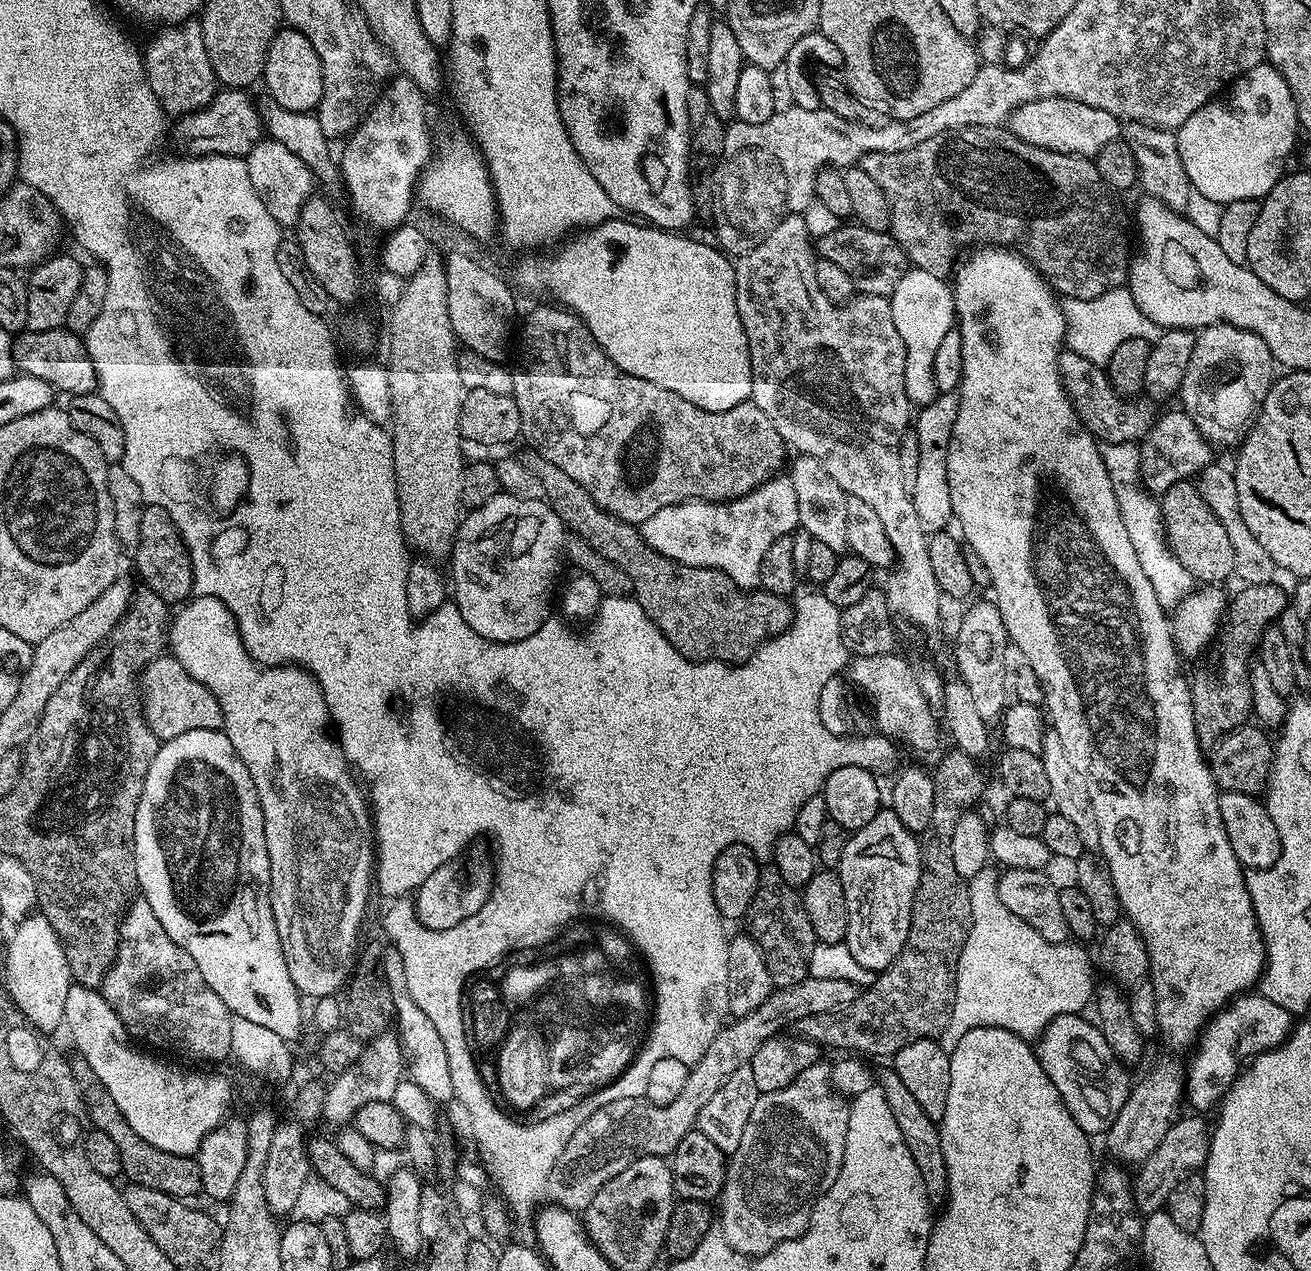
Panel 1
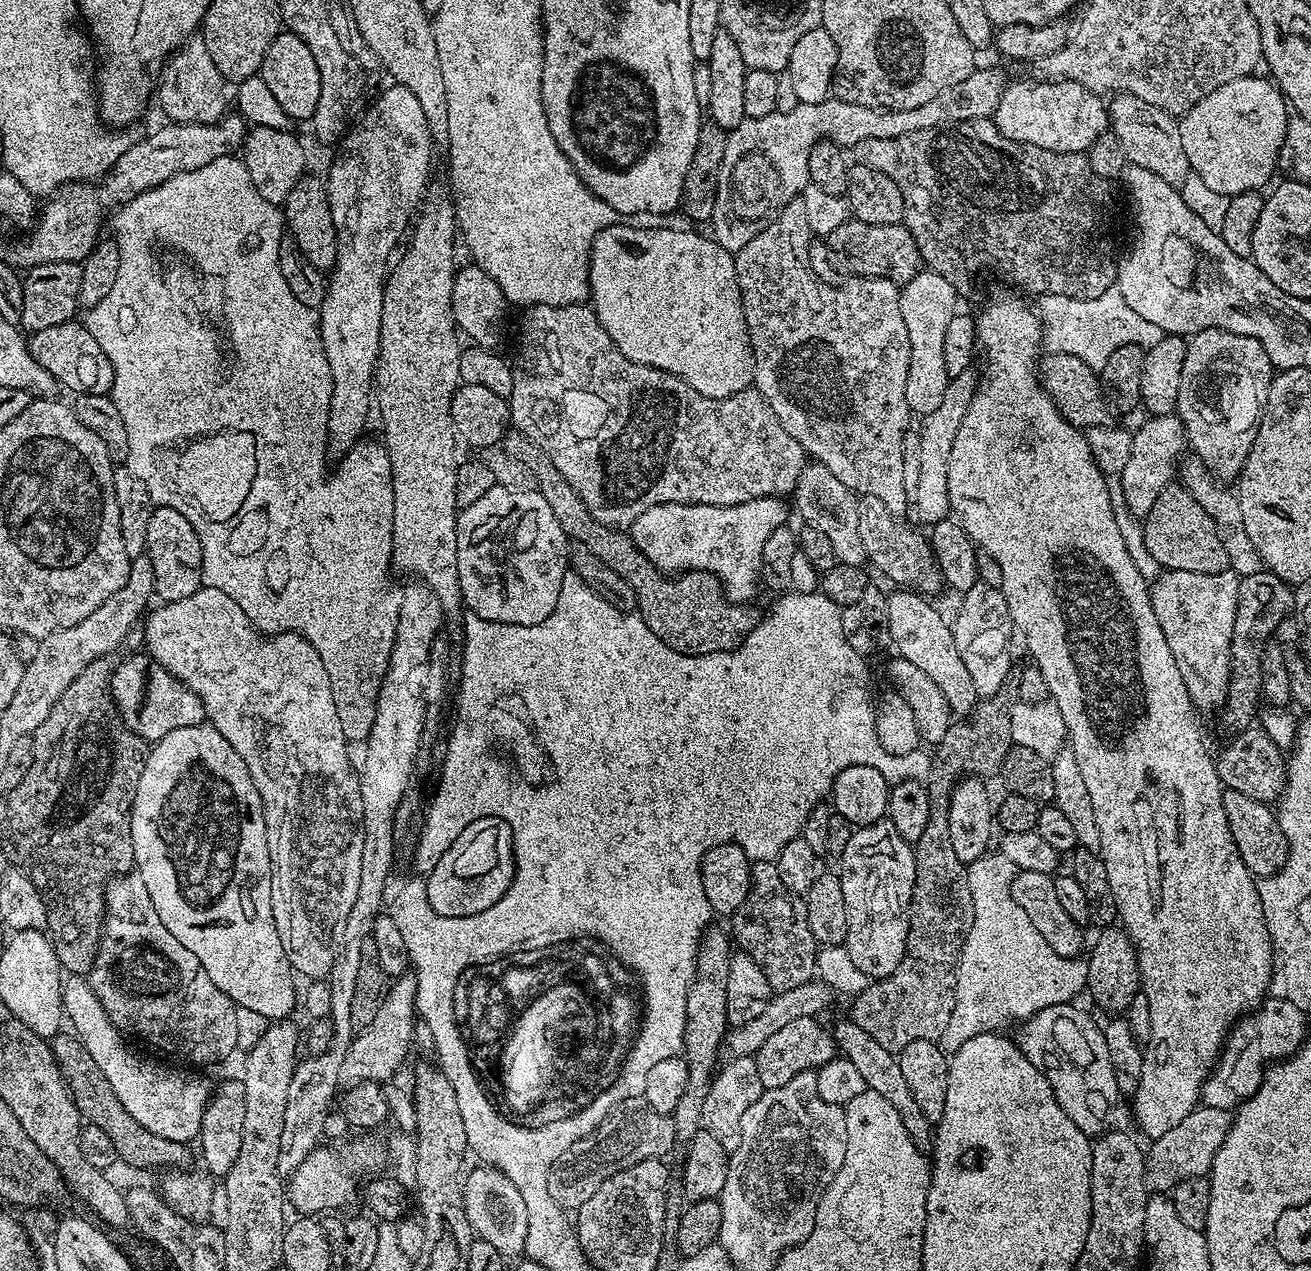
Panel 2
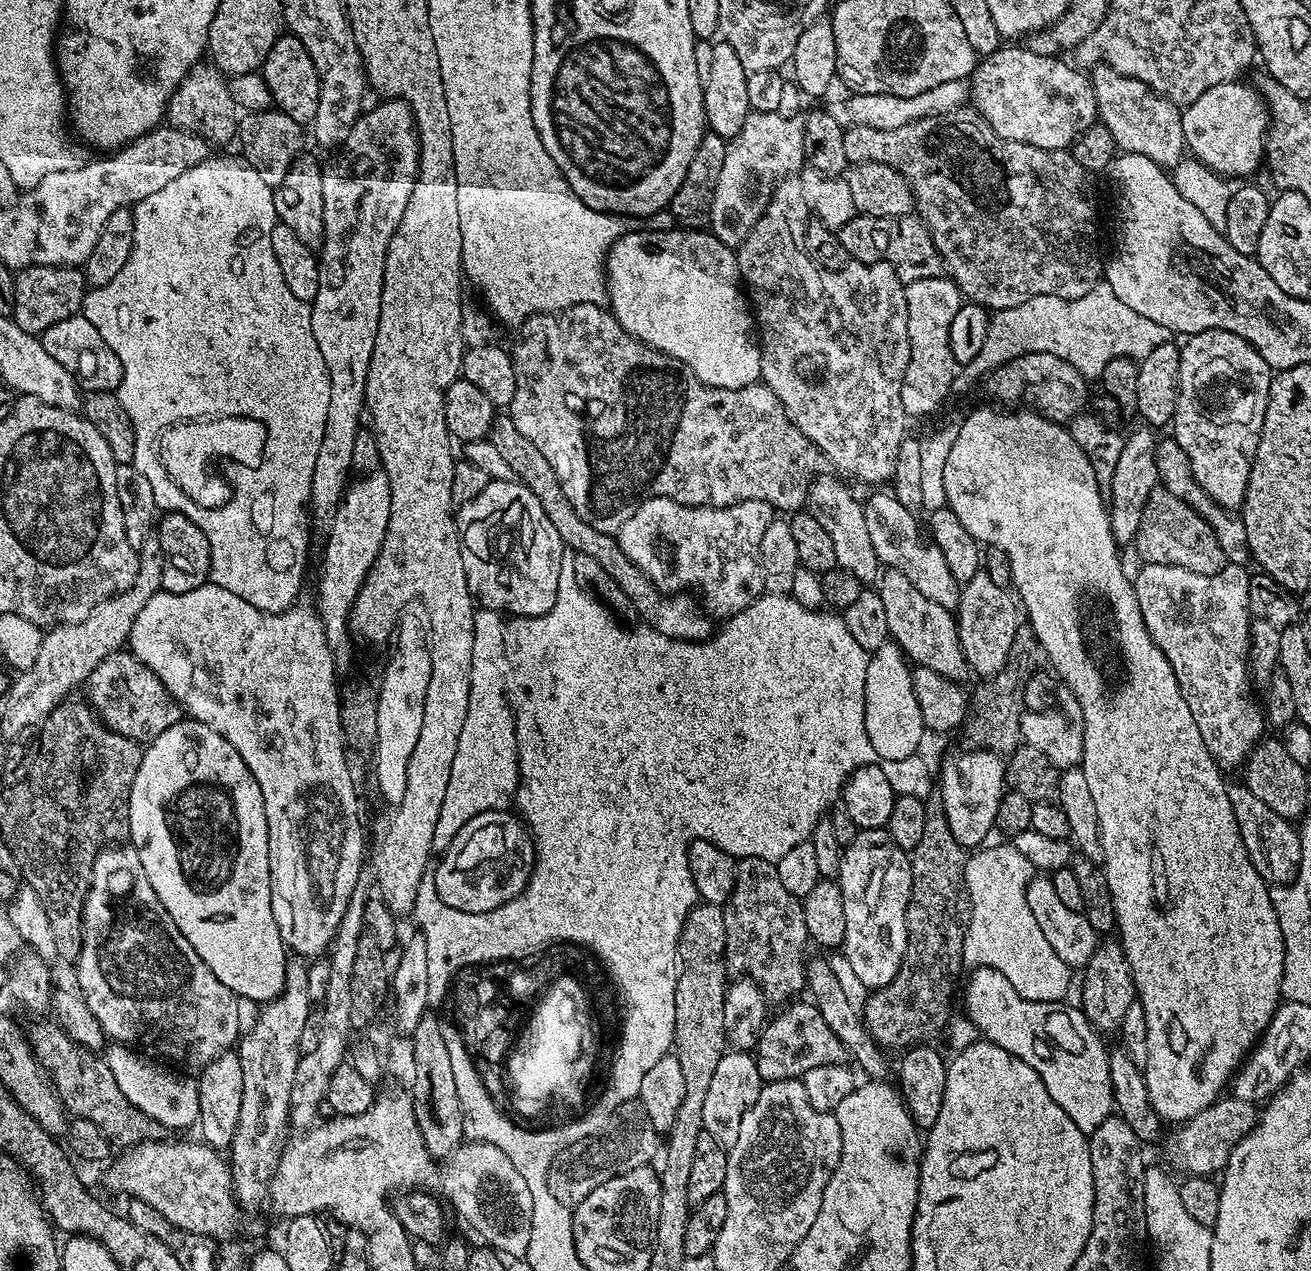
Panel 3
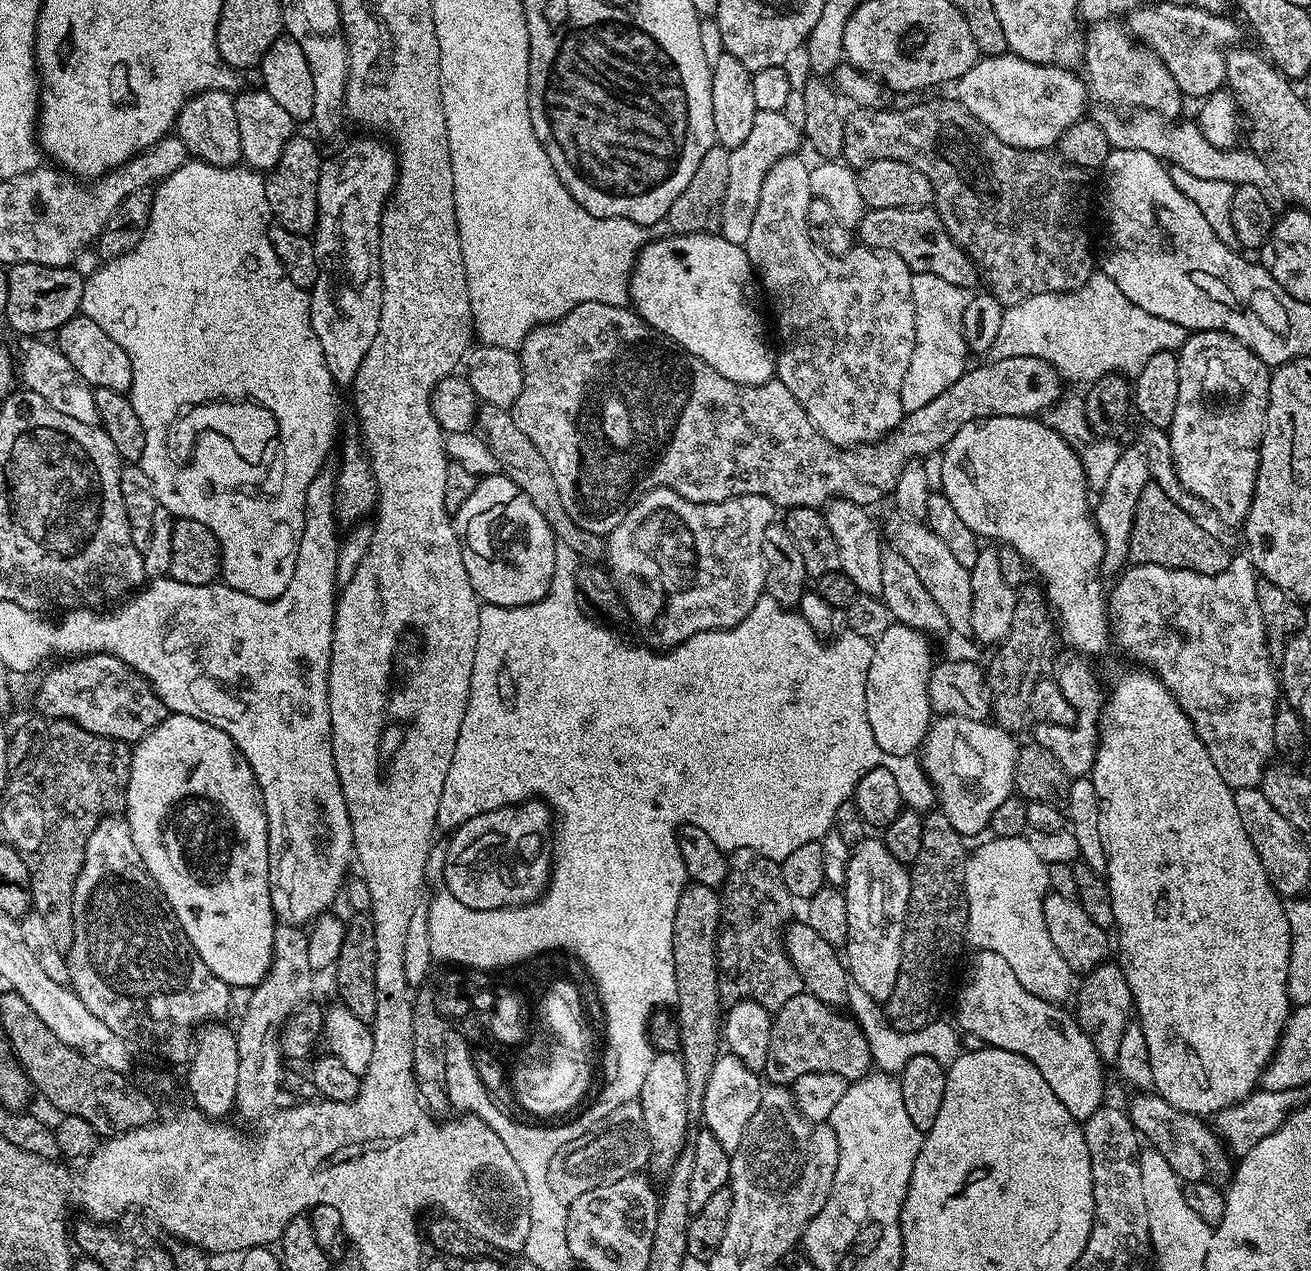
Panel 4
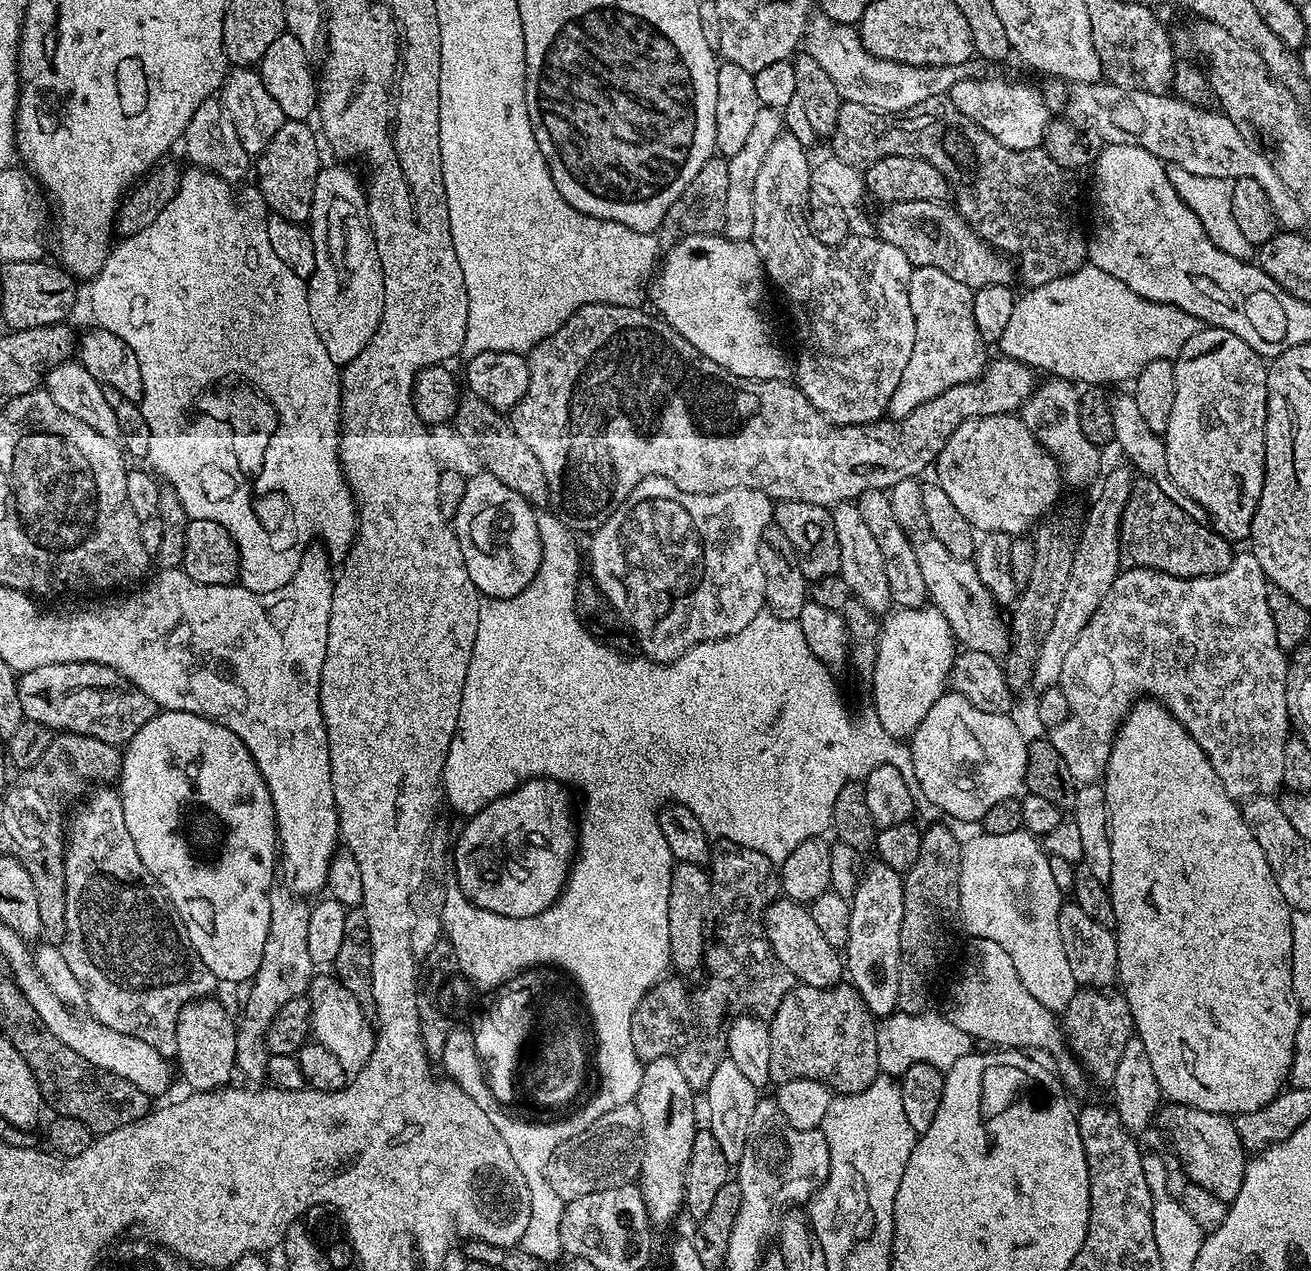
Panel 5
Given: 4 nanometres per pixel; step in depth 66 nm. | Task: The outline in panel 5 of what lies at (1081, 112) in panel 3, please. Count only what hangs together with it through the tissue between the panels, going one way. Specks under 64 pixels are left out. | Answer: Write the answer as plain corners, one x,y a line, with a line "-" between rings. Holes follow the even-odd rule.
963,80
954,85
948,92
948,99
970,118
970,122
978,122
986,134
994,134
1002,146
1010,146
1014,150
1030,150
1039,148
1044,142
1044,131
1050,119
1048,104
1044,96
1036,88
1028,84
1011,84
1008,80

